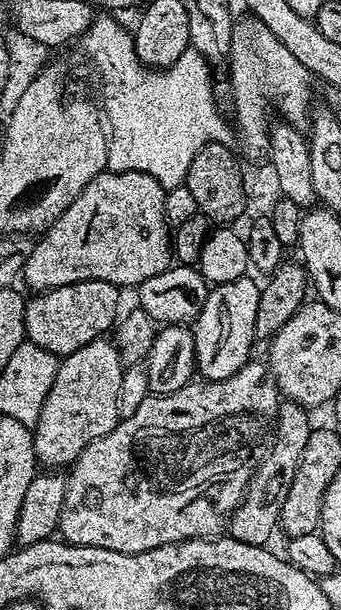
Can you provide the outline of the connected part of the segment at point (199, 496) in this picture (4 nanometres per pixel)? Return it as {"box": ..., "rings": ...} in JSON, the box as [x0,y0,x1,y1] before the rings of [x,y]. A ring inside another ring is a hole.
{"box":[59,362,281,554],"rings":[[[249,362],[230,378],[187,384],[174,394],[149,394],[130,418],[121,420],[110,434],[90,442],[71,465],[59,535],[69,544],[126,554],[183,540],[219,537],[220,531],[229,527],[232,511],[243,502],[260,463],[268,457],[281,403],[280,389],[264,362]]]}

